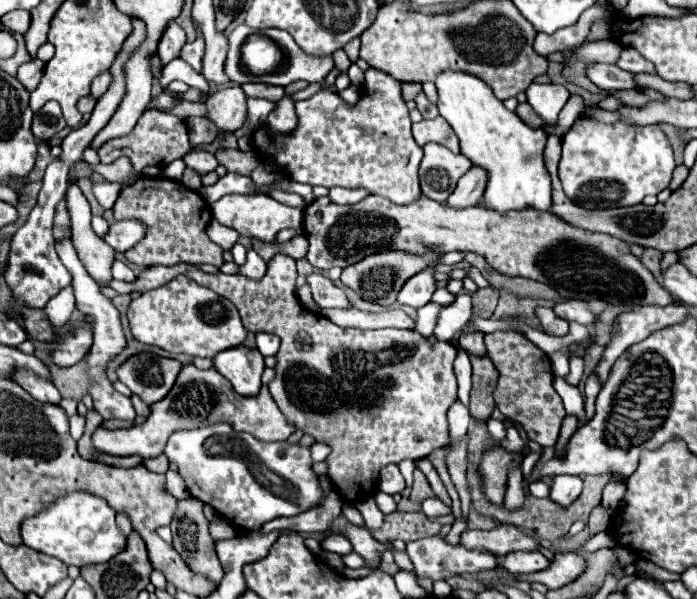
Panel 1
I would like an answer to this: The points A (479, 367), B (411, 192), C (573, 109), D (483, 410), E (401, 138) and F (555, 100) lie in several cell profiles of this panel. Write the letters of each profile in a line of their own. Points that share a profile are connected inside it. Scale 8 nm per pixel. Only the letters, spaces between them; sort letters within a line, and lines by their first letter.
A D
B E
C
F

